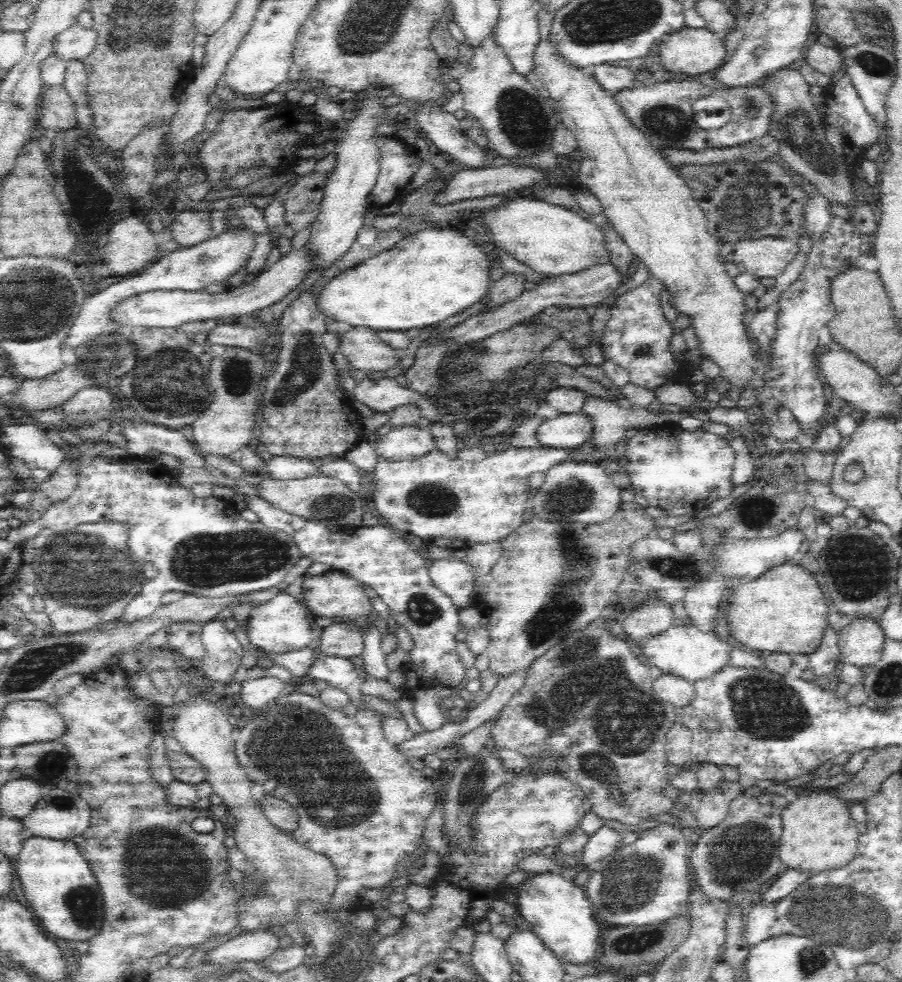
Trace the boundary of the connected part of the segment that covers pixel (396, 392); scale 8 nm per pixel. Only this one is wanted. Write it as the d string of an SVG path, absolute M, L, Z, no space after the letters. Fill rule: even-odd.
M378 378L378 380L364 379L362 382L358 382L354 395L357 400L364 406L368 406L371 410L378 413L392 413L398 406L406 404L418 405L420 407L420 415L422 418L428 418L428 420L443 420L446 424L453 424L448 422L448 418L442 418L436 406L430 402L430 398L423 396L422 394L412 391L409 387L402 387L398 382L392 378Z

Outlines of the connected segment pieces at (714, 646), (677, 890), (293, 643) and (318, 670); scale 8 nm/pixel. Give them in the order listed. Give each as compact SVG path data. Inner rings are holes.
M672 624L668 630L644 640L640 647L642 654L648 658L648 666L660 668L662 674L671 674L695 683L698 680L708 680L716 672L730 663L732 647L718 638L713 632L700 631L696 624L692 626L676 626Z
M671 819L670 822L664 822L642 831L636 835L632 844L623 848L618 848L611 856L601 862L603 868L600 874L595 871L586 887L586 896L592 905L594 919L598 924L598 929L606 930L621 926L631 927L650 927L659 926L668 922L674 916L685 916L689 918L690 914L690 895L691 882L689 875L690 847L688 840L677 828L677 822Z
M281 592L254 606L246 624L247 635L254 646L266 654L282 654L308 647L312 642L313 627L309 622L307 606L297 598Z
M314 649L313 653L317 659L310 665L306 676L312 680L324 680L343 690L349 696L349 702L361 709L364 702L361 693L364 670L358 670L348 658L327 655L320 649Z

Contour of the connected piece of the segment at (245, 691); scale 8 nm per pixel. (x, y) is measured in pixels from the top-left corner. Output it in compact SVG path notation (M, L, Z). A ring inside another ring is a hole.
M266 674L260 678L248 679L236 692L248 708L258 710L258 708L274 703L288 689L286 682Z

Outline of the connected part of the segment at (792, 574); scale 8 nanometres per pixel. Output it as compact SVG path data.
M787 562L767 570L758 580L739 583L733 589L725 608L726 623L728 623L730 634L740 644L747 646L748 650L757 653L763 650L773 652L765 658L764 667L774 674L786 675L793 661L790 655L810 654L818 648L822 640L828 623L828 607L816 580L820 578L818 576L812 578L806 562L798 562L798 564Z

